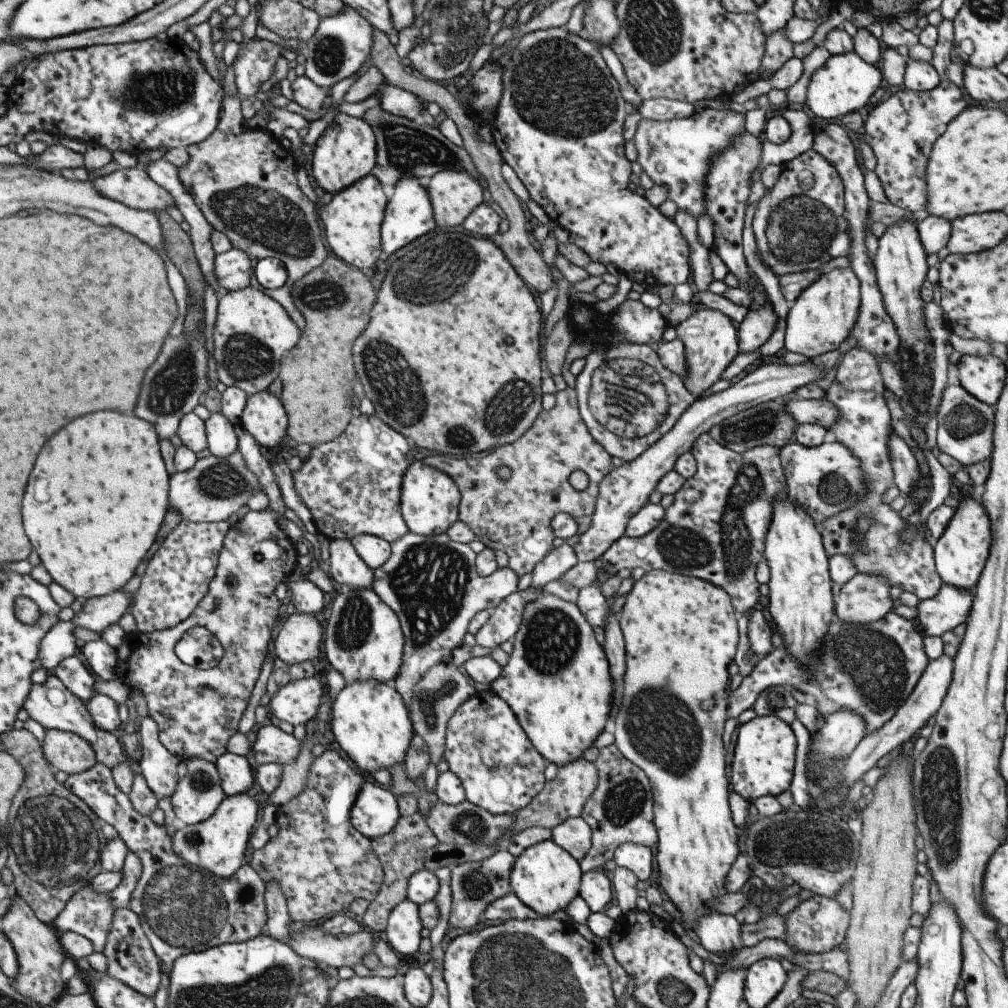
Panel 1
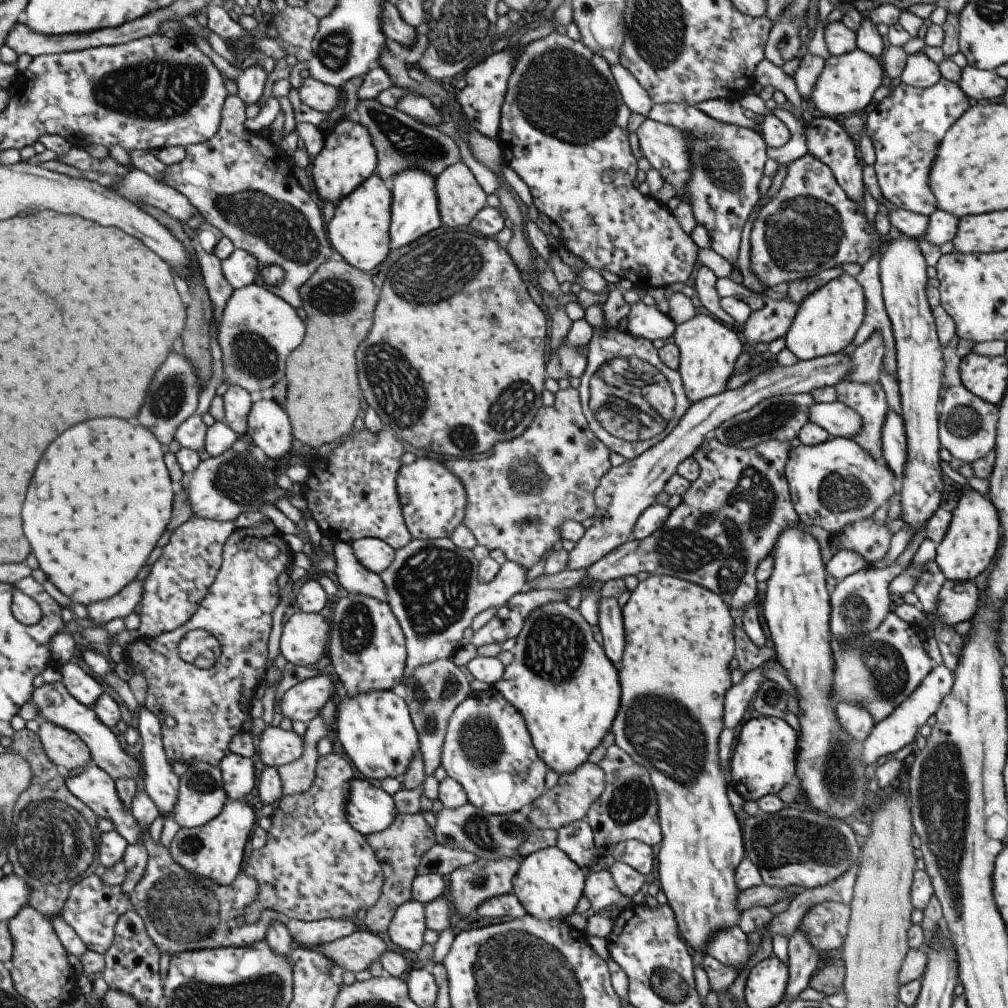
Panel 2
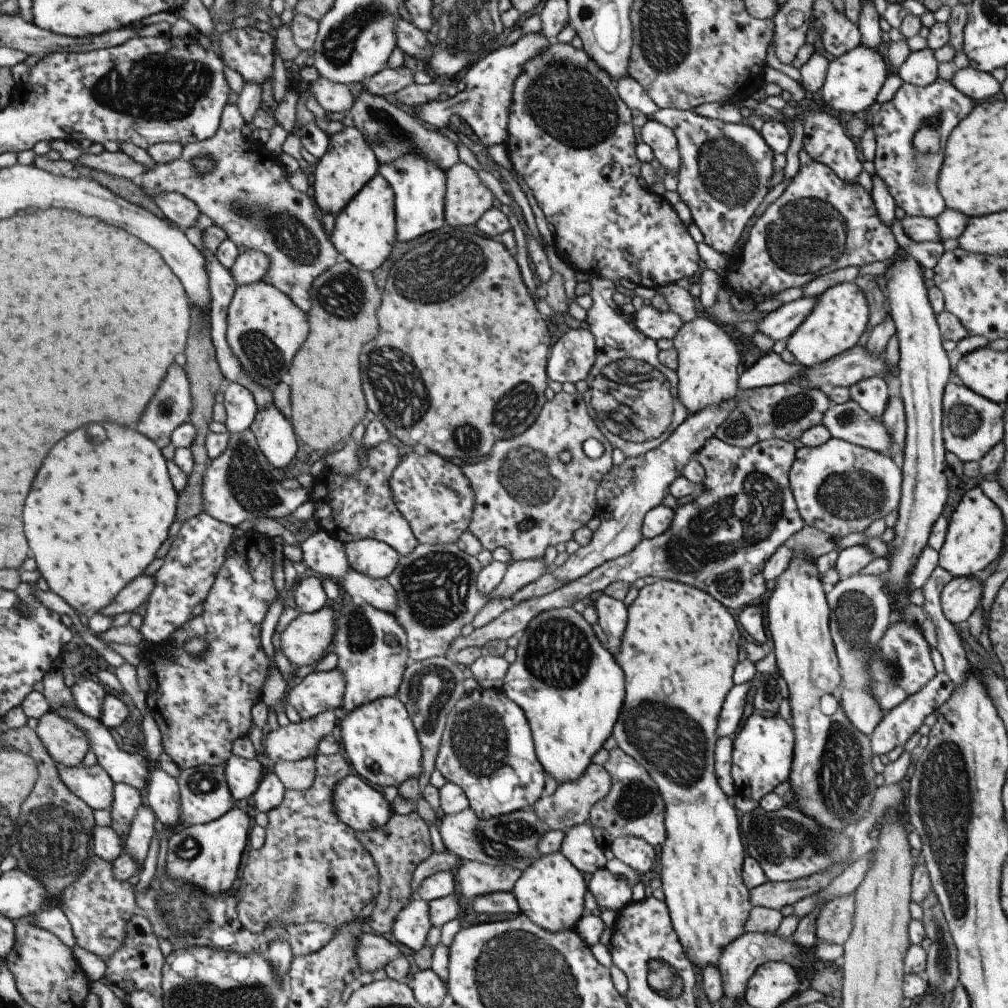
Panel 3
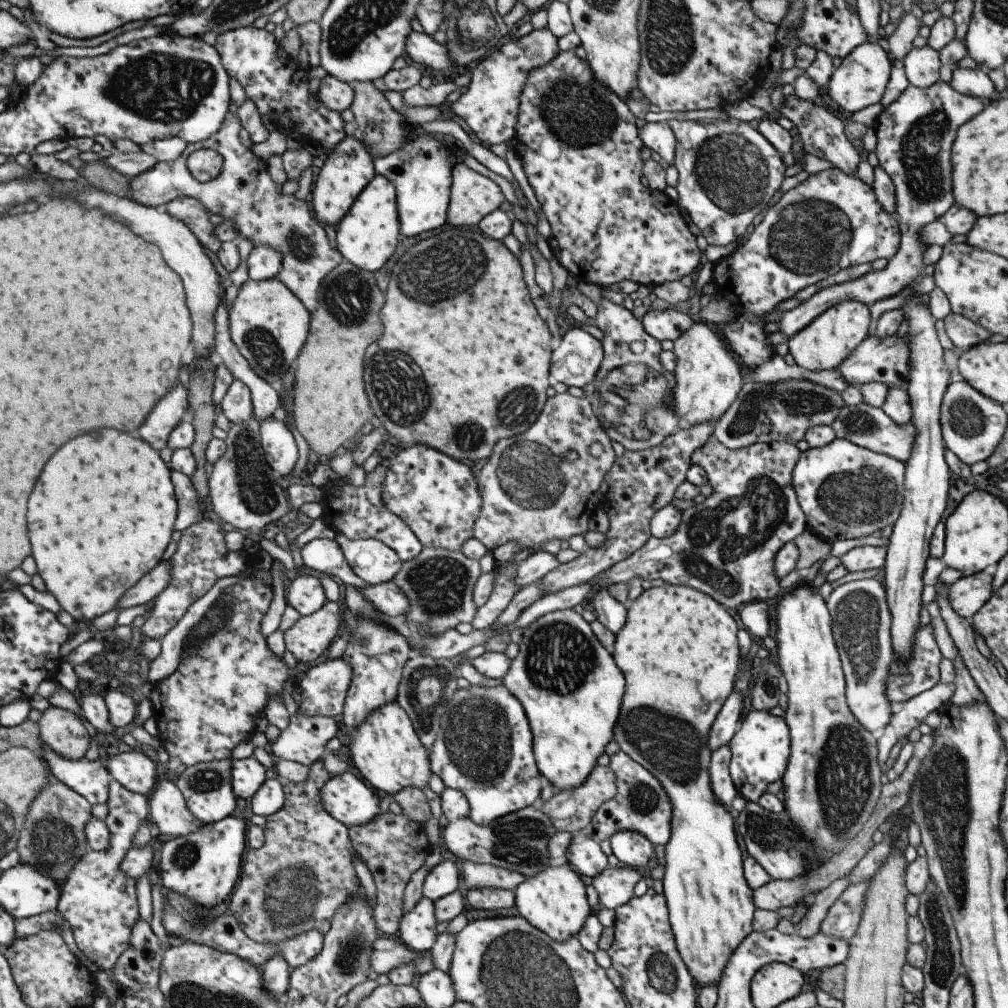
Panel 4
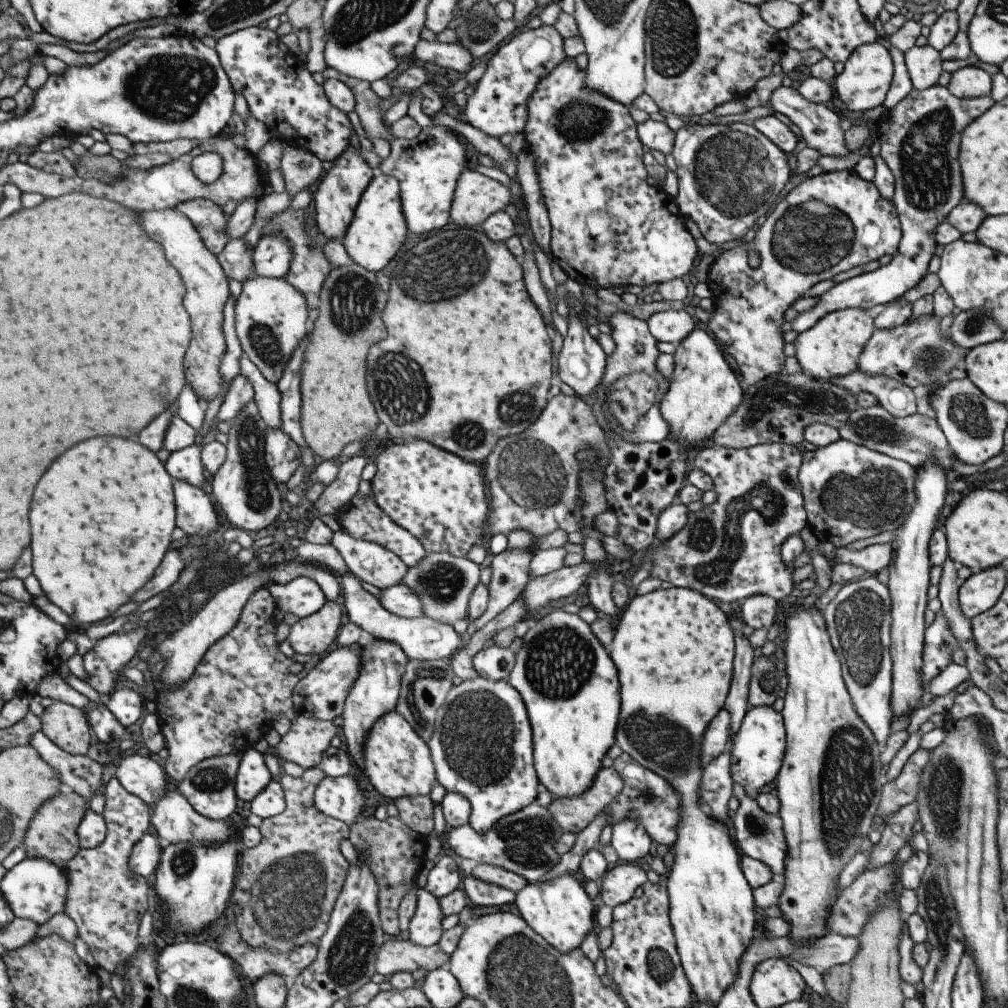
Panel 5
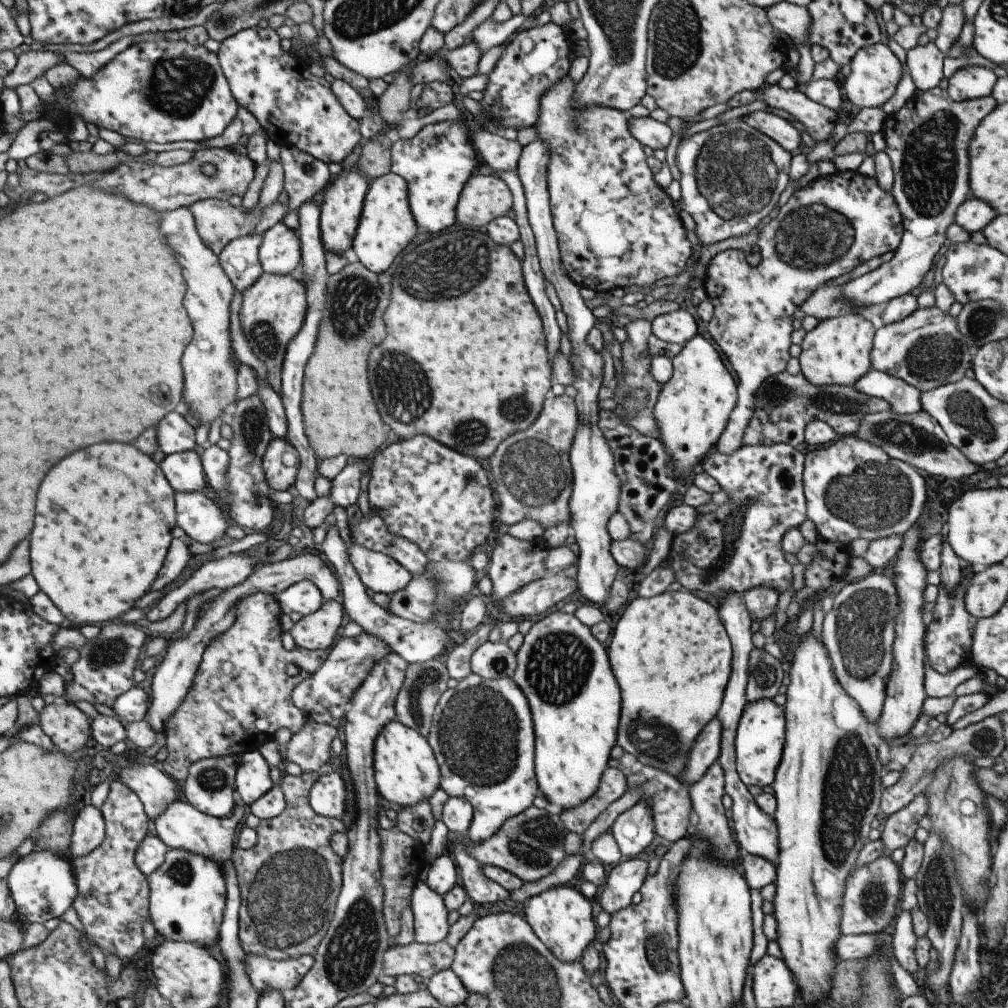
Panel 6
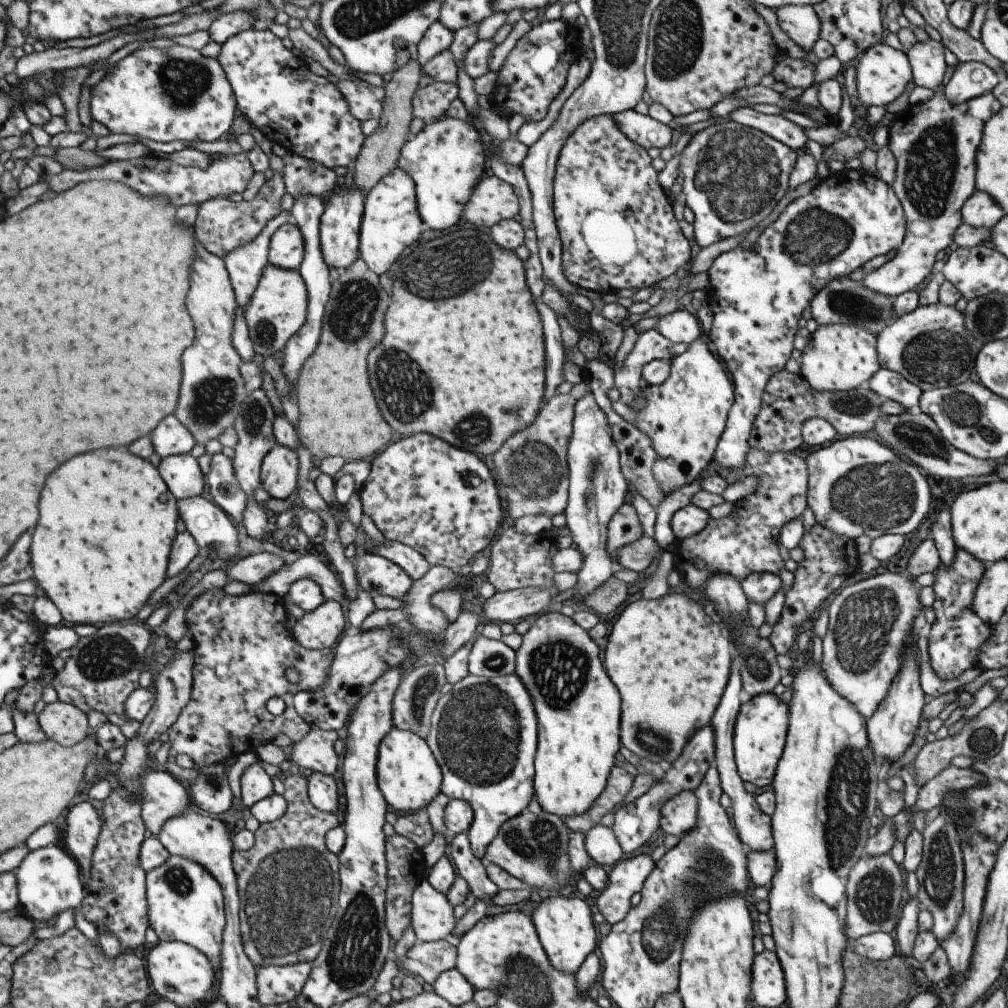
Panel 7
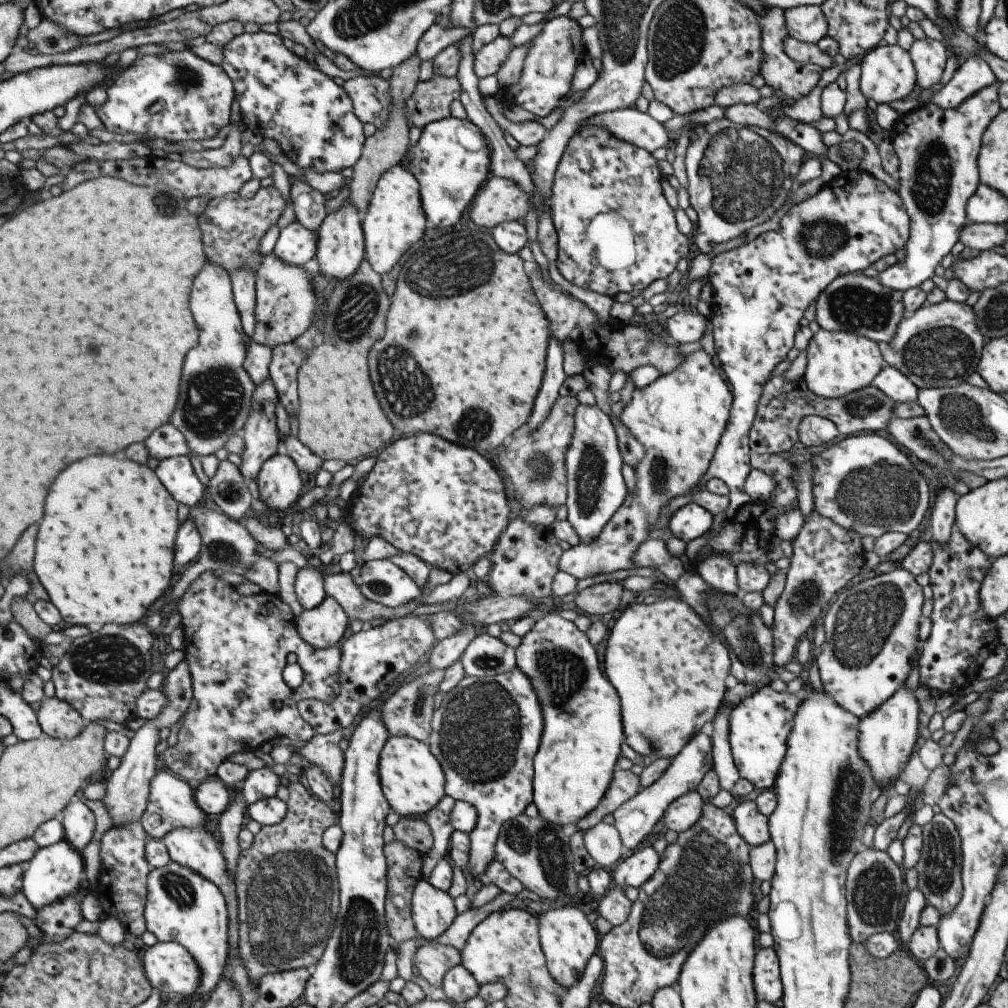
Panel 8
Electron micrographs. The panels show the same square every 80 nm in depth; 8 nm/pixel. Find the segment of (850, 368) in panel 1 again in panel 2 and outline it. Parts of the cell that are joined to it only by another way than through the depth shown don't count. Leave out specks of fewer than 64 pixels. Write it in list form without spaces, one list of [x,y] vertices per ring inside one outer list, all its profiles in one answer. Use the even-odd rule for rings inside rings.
[[[873,331],[865,342],[856,347],[852,354],[849,381],[878,383],[879,365],[883,356],[883,339],[879,331]]]

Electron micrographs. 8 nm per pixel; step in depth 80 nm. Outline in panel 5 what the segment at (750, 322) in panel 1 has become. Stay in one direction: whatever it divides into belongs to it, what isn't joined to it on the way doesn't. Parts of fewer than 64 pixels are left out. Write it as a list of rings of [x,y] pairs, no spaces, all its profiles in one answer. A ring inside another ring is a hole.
[[[933,85],[926,89],[911,89],[910,92],[903,98],[899,103],[897,103],[893,108],[884,110],[879,118],[876,120],[876,134],[879,139],[880,149],[879,156],[885,161],[885,164],[889,167],[891,174],[894,176],[894,191],[890,202],[893,203],[893,206],[896,208],[896,213],[898,216],[898,221],[900,224],[901,236],[898,242],[898,247],[896,248],[895,254],[891,257],[889,263],[883,266],[879,266],[874,271],[863,273],[850,279],[841,281],[840,283],[835,284],[832,288],[822,293],[817,301],[817,304],[814,304],[814,307],[807,312],[800,312],[797,314],[797,317],[791,321],[792,329],[795,329],[798,333],[810,329],[821,317],[825,316],[827,313],[841,310],[841,309],[867,309],[873,308],[873,306],[879,306],[879,304],[886,304],[898,299],[902,296],[904,292],[907,292],[909,288],[913,288],[923,276],[927,273],[927,263],[931,260],[931,257],[934,255],[933,251],[937,246],[936,240],[934,239],[934,234],[936,233],[936,227],[944,221],[944,218],[949,214],[949,211],[952,208],[957,206],[957,203],[960,203],[963,200],[963,187],[962,187],[962,178],[960,173],[960,164],[958,161],[958,152],[959,150],[959,130],[963,130],[973,119],[976,119],[980,114],[983,114],[986,110],[989,110],[993,106],[994,100],[989,96],[984,97],[975,97],[975,98],[964,98],[958,99],[955,98],[946,88],[943,88],[941,85]]]

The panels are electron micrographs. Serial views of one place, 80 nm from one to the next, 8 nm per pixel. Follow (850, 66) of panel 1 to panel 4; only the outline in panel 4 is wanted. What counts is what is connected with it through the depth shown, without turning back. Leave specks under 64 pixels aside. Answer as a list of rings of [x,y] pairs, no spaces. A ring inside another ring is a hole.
[[[876,40],[857,45],[849,54],[842,58],[841,64],[834,69],[827,83],[827,94],[846,112],[857,112],[865,106],[879,102],[885,84],[889,80],[890,61],[887,54]]]

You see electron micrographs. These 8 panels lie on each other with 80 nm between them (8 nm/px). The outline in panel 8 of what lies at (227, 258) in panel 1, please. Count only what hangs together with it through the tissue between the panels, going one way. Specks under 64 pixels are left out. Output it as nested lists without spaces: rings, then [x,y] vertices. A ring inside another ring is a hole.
[[[293,221],[279,231],[272,253],[283,262],[302,267],[314,258],[317,233]]]

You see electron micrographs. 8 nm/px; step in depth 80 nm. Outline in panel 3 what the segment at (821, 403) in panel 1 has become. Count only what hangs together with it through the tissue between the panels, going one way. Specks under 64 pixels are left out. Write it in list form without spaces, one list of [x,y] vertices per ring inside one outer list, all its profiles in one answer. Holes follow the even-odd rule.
[[[855,401],[831,405],[822,416],[830,436],[887,454],[892,440],[881,417],[865,412]]]

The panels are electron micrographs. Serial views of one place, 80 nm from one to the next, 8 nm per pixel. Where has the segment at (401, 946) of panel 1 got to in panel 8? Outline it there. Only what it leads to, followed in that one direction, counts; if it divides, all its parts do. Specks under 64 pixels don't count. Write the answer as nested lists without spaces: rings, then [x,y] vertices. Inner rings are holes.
[[[419,877],[410,898],[410,915],[417,937],[430,941],[436,939],[436,936],[439,936],[454,921],[456,914],[449,893],[433,888]]]

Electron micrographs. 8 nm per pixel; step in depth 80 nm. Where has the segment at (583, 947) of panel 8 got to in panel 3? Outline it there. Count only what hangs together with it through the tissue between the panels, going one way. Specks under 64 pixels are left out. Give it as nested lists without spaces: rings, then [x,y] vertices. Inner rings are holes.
[[[559,852],[541,855],[531,863],[515,881],[511,892],[515,897],[519,913],[524,914],[533,924],[550,933],[573,929],[576,922],[583,916],[583,894],[586,891],[585,882],[581,873]]]

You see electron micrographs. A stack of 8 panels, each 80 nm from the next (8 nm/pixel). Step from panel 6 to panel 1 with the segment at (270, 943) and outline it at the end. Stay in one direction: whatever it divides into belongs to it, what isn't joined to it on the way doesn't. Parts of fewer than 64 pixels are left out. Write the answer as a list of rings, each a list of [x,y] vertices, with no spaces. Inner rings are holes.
[[[325,750],[320,756],[313,759],[310,769],[308,770],[308,777],[304,789],[297,796],[291,798],[289,802],[283,804],[283,806],[276,807],[274,824],[277,826],[277,833],[275,836],[269,837],[268,841],[261,848],[255,849],[251,854],[251,860],[249,860],[249,864],[247,865],[257,873],[257,876],[259,876],[264,883],[273,882],[278,884],[286,902],[288,917],[294,925],[315,924],[325,918],[329,918],[331,915],[344,913],[348,910],[348,906],[353,900],[363,899],[370,903],[380,889],[383,871],[381,863],[377,860],[373,852],[371,840],[365,838],[360,832],[357,832],[357,829],[353,828],[353,825],[349,822],[349,809],[353,806],[355,795],[360,789],[362,782],[363,777],[361,774],[359,774],[357,770],[351,768],[351,764],[349,764],[347,760],[343,760],[343,758],[333,750]]]

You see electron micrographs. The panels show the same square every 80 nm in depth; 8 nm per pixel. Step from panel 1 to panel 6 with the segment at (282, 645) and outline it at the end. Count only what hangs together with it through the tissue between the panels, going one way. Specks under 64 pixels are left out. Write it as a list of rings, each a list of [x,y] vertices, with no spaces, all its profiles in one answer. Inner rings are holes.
[[[335,599],[323,601],[315,612],[294,622],[289,633],[295,646],[307,651],[329,648],[343,620],[341,606]]]

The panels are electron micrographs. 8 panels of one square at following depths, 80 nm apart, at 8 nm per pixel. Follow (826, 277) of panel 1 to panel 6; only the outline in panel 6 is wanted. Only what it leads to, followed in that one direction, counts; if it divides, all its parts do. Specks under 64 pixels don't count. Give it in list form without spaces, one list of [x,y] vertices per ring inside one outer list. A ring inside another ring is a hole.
[[[841,314],[832,319],[819,321],[813,330],[806,331],[798,356],[800,373],[813,386],[853,386],[858,378],[871,370],[871,347],[875,329],[859,314]]]

